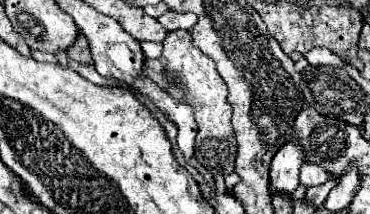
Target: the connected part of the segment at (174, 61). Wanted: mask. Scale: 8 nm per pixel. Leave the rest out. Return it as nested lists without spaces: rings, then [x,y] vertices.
[[[189,31],[167,33],[163,41],[161,59],[147,59],[143,71],[173,99],[189,103],[195,109],[195,121],[197,121],[195,159],[211,175],[231,173],[235,167],[237,141],[235,141],[235,131],[231,125],[231,107],[227,101],[227,87],[225,87],[225,81],[219,77],[217,69],[213,67],[213,61],[207,55],[201,55],[201,51],[197,51],[197,47],[191,45]]]

